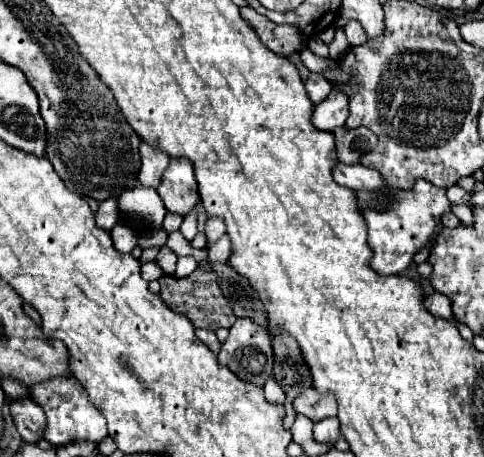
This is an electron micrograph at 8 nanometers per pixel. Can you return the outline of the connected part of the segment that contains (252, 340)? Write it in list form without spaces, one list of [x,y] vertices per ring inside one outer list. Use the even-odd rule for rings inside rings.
[[[237,319],[217,355],[243,381],[261,385],[273,375],[273,349],[267,331],[247,319]]]

